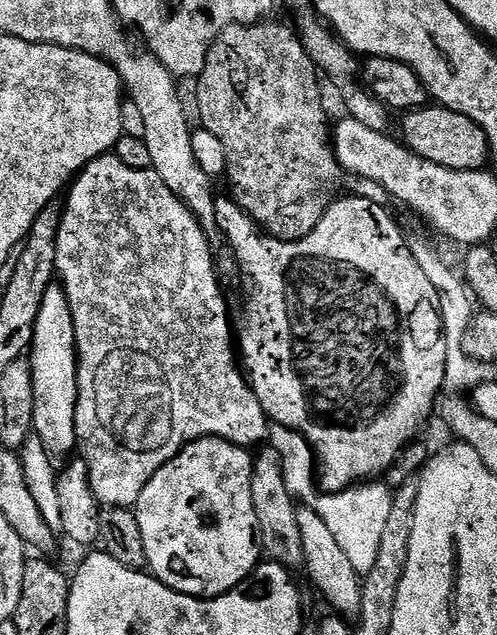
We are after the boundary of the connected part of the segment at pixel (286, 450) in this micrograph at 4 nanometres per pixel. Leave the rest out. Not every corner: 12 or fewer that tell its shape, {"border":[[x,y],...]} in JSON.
{"border":[[272,424],[288,491],[322,516],[357,574],[378,560],[393,491],[369,480],[322,492],[311,443]]}

